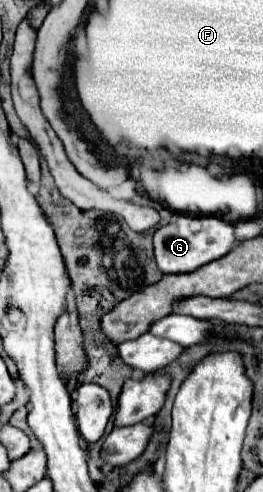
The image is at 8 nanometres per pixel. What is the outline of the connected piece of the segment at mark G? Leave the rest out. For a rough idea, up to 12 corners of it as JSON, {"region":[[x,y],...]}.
{"region":[[179,214],[155,230],[163,274],[223,258],[237,236],[215,216]]}

